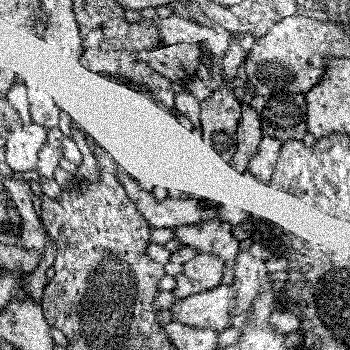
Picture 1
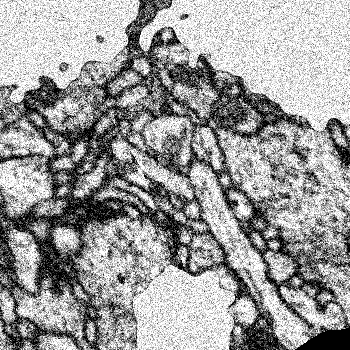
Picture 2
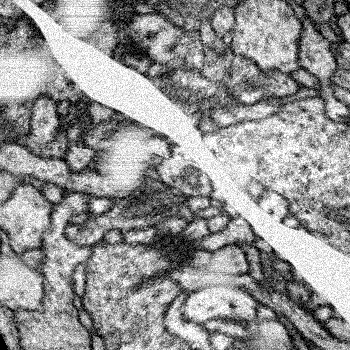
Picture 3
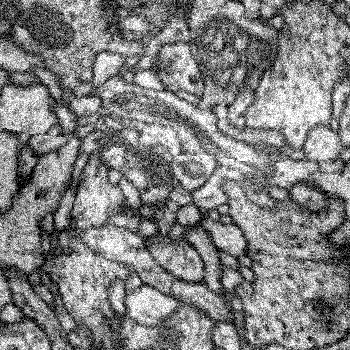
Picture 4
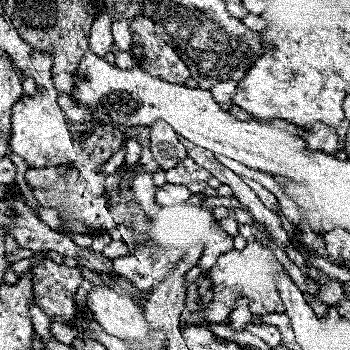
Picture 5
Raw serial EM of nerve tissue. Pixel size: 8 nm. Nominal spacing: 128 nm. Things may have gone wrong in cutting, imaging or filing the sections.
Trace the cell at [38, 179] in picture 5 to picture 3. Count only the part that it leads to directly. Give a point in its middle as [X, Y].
[39, 332]

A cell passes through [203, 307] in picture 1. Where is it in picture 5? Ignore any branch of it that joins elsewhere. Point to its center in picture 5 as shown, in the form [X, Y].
[118, 316]

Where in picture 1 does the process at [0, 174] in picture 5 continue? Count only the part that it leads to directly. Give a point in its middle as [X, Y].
[50, 187]

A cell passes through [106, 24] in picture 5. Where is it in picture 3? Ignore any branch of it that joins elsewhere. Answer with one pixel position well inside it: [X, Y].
[46, 126]

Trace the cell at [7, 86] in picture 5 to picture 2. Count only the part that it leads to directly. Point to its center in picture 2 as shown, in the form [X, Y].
[9, 253]

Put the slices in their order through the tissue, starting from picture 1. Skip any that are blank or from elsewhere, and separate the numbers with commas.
1, 2, 3, 4, 5

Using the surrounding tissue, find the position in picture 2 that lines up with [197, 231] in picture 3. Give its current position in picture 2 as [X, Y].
[173, 210]

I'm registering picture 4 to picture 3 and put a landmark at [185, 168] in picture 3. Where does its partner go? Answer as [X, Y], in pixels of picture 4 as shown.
[196, 161]

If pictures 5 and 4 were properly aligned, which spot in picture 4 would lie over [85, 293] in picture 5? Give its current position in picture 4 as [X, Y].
[103, 286]

